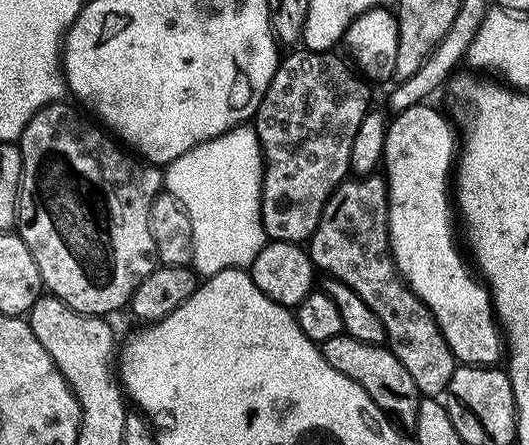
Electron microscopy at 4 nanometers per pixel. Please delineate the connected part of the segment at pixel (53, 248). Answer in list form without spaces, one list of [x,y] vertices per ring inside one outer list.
[[[52,105],[37,113],[23,134],[23,190],[19,196],[21,218],[17,234],[29,247],[44,288],[54,298],[82,315],[111,317],[114,311],[130,304],[137,288],[159,263],[151,214],[153,201],[164,194],[165,175],[158,166],[148,165],[124,150],[102,126],[94,127],[73,108],[63,106]]]

